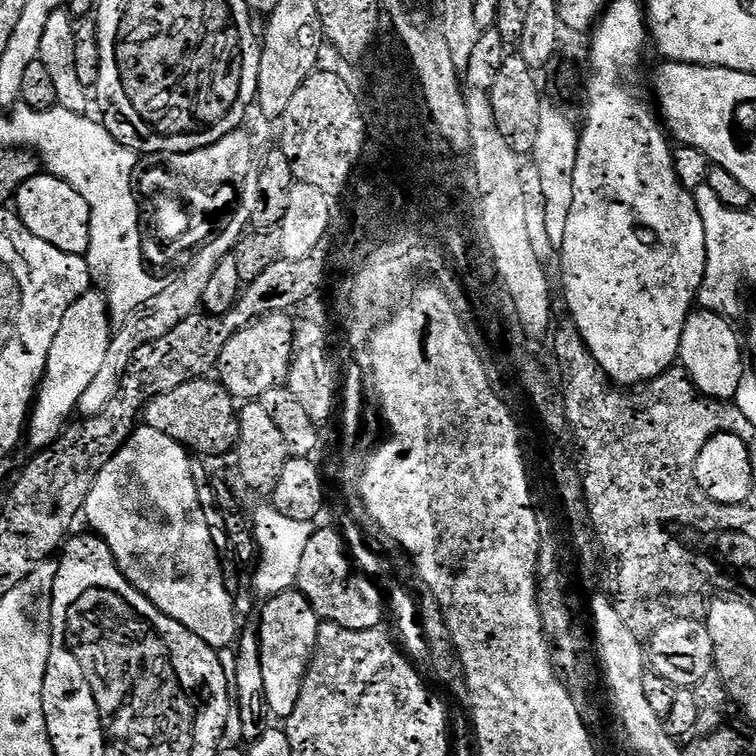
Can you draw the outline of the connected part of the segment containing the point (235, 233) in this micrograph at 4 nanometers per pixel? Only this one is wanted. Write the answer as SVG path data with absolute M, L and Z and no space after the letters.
M249 179L245 183L240 207L236 209L230 227L222 230L222 234L218 234L214 246L195 253L189 259L192 261L185 266L184 273L177 280L169 279L164 285L162 294L150 298L150 302L142 302L136 307L134 314L130 314L130 318L113 331L110 350L106 350L106 362L100 373L94 377L94 382L90 382L90 390L86 390L86 394L82 394L80 399L78 412L81 417L97 416L114 398L114 394L118 394L120 379L124 376L130 358L134 358L138 346L146 346L146 342L154 342L154 338L162 338L162 334L170 334L170 330L174 330L178 322L186 322L186 318L197 315L202 305L202 294L206 294L206 286L210 283L214 270L218 270L218 262L222 262L222 258L233 255L240 237L249 231L252 216L256 212L256 199L259 193L258 179Z

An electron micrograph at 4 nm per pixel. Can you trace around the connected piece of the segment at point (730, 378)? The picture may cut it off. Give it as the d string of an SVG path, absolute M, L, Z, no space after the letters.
M696 310L688 317L682 334L679 363L688 371L698 391L706 396L713 396L715 400L731 401L746 371L741 337L739 340L735 330L728 324L731 323L725 317L714 312Z

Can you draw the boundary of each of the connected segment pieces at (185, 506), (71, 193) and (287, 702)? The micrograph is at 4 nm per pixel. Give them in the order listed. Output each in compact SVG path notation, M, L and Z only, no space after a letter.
M147 426L137 427L120 452L114 458L110 458L110 462L106 462L106 466L102 470L102 474L98 474L98 482L94 482L94 486L90 490L90 494L84 503L82 513L83 519L88 519L88 524L93 533L102 537L106 542L106 546L110 546L110 554L114 554L114 562L120 568L120 573L140 591L145 598L154 605L158 610L162 610L162 614L166 614L170 618L174 618L174 622L178 622L182 626L186 626L186 630L190 630L196 637L202 638L204 642L211 648L219 651L223 648L231 647L238 638L238 627L236 628L236 608L232 605L234 596L227 592L226 586L223 584L223 570L221 568L221 556L216 552L215 544L211 540L210 527L206 524L205 515L202 512L202 506L199 505L198 490L195 488L194 474L192 468L194 460L188 456L189 449L183 448L178 442L174 442L170 438L166 438L166 434L158 434L158 430Z
M49 174L30 178L16 189L14 211L26 230L42 238L42 242L50 242L50 246L58 246L58 250L66 254L84 256L87 253L90 246L90 208L78 190L72 189L66 181Z
M298 590L283 592L271 597L260 612L260 653L262 654L262 679L266 681L266 702L273 717L287 718L298 706L298 694L302 690L308 663L316 649L316 635L321 619L310 602Z

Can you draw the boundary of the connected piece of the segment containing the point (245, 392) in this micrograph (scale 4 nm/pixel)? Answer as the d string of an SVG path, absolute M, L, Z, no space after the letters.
M275 312L273 316L261 316L248 328L234 334L234 338L230 338L230 342L226 342L226 346L222 346L218 379L224 385L224 389L237 401L259 401L260 396L266 394L266 390L274 390L287 381L294 355L294 320L292 324L292 318L291 315L282 312Z

